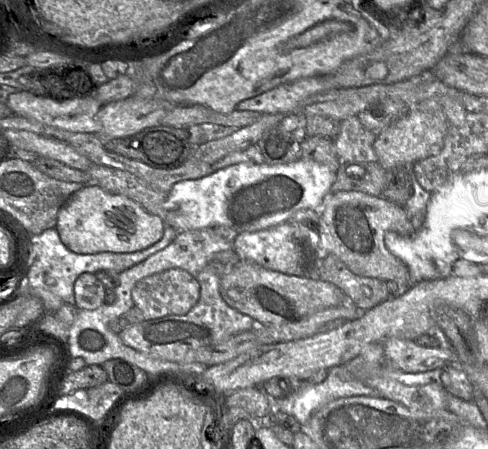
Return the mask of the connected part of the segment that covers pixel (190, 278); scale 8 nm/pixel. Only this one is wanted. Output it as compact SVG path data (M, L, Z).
M172 268L141 279L132 289L133 306L129 314L120 320L120 331L131 324L145 320L163 318L188 313L198 302L200 285L196 276L180 269Z

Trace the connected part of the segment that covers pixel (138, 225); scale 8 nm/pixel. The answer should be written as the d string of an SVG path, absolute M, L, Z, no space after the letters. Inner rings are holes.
M85 184L60 208L56 230L61 242L78 254L99 252L132 253L157 243L164 234L163 220L134 200L105 191L97 184Z

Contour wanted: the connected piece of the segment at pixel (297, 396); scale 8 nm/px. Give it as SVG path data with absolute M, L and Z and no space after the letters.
M337 366L327 371L324 381L318 384L306 384L286 399L280 406L271 395L266 395L273 413L283 412L293 415L303 426L312 415L325 404L344 397L358 395L378 395L365 384L351 376L346 366Z

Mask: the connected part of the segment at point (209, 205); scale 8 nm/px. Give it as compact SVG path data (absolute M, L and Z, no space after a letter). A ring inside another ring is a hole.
M303 157L286 164L240 162L199 179L176 183L168 193L168 210L174 212L173 228L177 231L208 227L224 227L236 233L266 230L295 220L301 211L319 209L323 206L331 191L335 176L336 172L332 168Z

